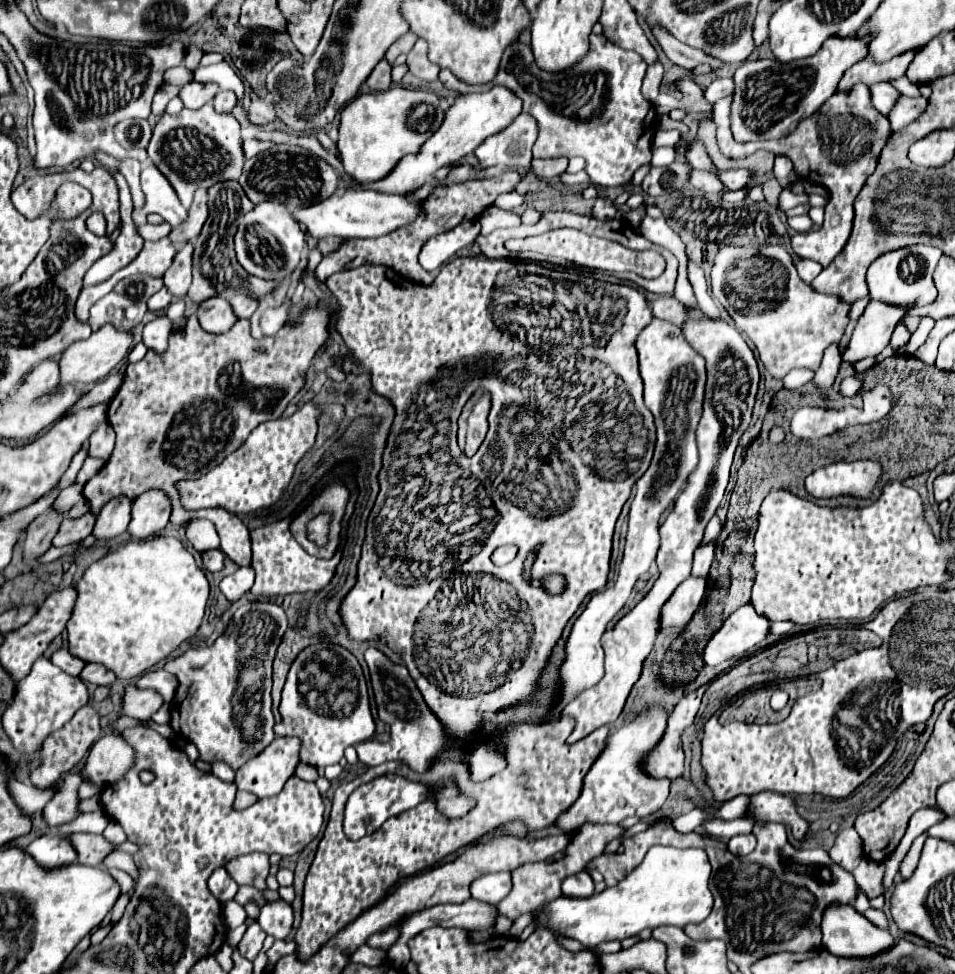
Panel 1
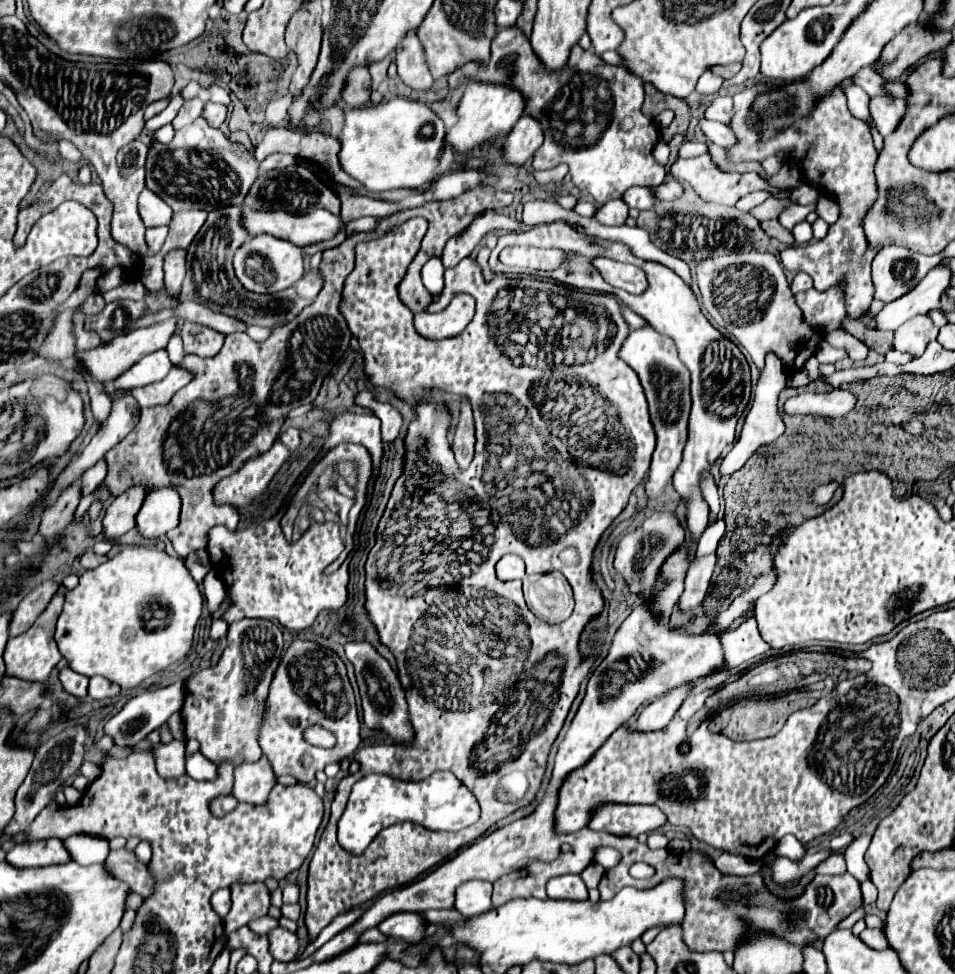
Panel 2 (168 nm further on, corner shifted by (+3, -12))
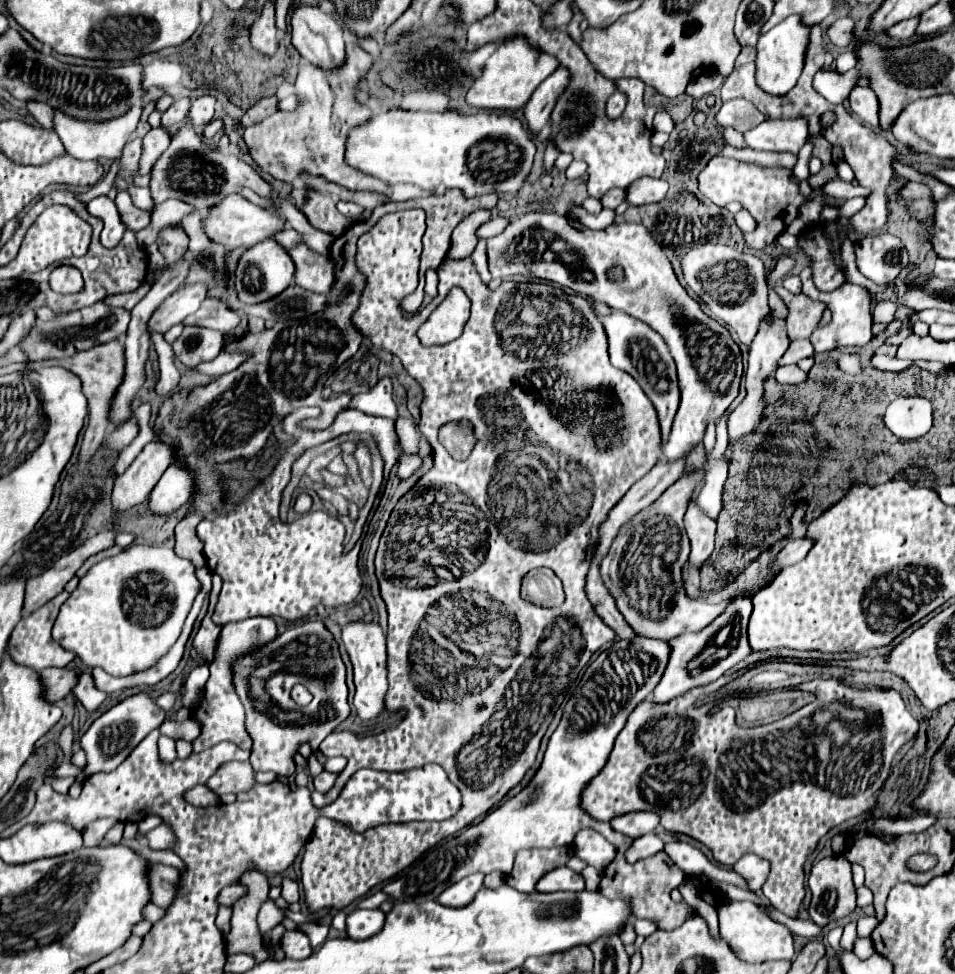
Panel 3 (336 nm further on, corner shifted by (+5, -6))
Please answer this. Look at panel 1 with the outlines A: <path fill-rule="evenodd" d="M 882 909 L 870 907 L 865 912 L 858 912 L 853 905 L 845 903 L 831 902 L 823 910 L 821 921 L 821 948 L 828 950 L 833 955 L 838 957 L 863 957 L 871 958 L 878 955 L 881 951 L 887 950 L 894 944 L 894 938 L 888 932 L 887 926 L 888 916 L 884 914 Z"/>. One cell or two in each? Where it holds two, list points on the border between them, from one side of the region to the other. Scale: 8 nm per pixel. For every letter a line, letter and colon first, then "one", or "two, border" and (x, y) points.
A: two, border (863, 913), (875, 925), (886, 929)

